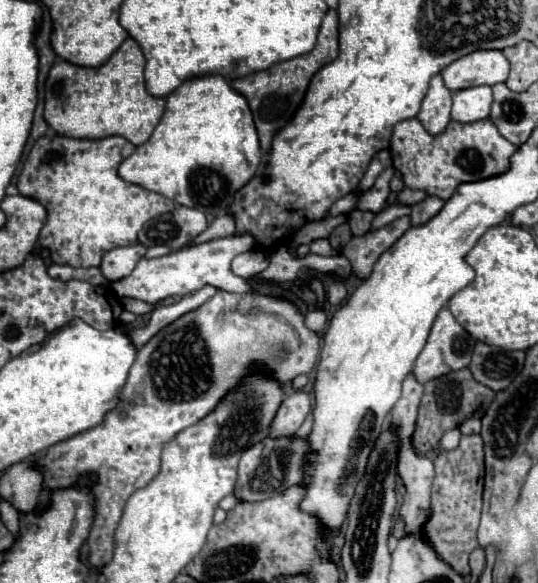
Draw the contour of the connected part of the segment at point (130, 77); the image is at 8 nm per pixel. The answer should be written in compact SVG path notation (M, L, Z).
M128 37L120 49L96 69L58 61L50 69L46 81L44 119L58 135L64 137L102 139L120 135L134 145L146 143L164 113L166 99L154 97L146 91L144 65L144 53L132 37Z

